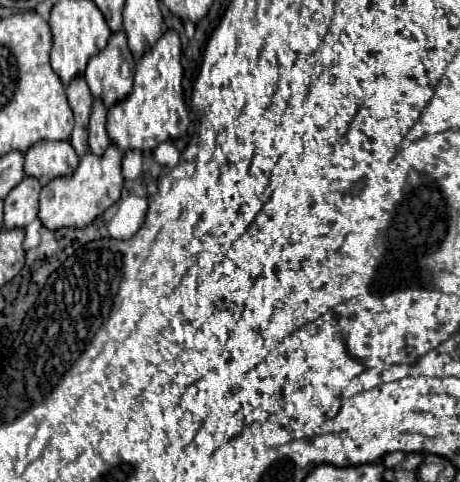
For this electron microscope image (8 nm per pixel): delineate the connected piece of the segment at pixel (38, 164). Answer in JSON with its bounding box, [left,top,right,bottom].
[24,141,78,177]

